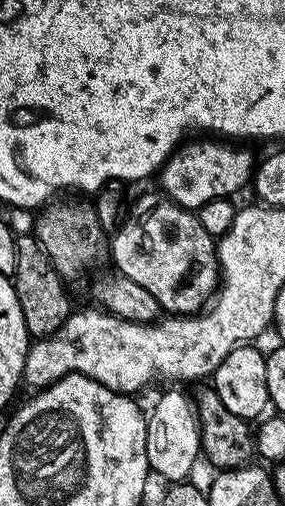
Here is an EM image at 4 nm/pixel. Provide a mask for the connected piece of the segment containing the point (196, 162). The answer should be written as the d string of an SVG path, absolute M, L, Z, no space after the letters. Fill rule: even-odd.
M188 139L177 148L164 163L163 169L158 174L159 188L170 200L180 204L181 209L198 211L206 203L210 203L219 197L231 198L232 193L239 191L243 185L247 186L254 176L254 160L248 147L241 147L236 143L229 143L224 139Z

